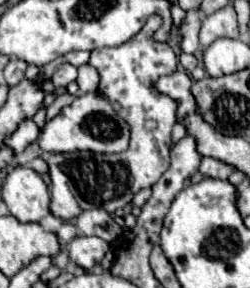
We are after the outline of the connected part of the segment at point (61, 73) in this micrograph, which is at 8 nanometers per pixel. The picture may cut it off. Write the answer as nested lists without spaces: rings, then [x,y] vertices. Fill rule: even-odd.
[[[65,63],[65,65],[61,65],[57,71],[55,71],[55,75],[53,75],[53,85],[57,85],[57,87],[67,87],[71,81],[75,81],[77,79],[77,67],[73,67],[73,65],[69,65],[69,63]]]

